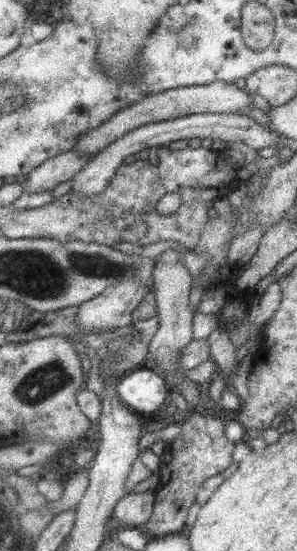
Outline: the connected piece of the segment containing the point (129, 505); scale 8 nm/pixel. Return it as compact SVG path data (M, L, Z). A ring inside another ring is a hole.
M155 490L126 493L116 504L111 515L117 524L141 527L152 514Z

